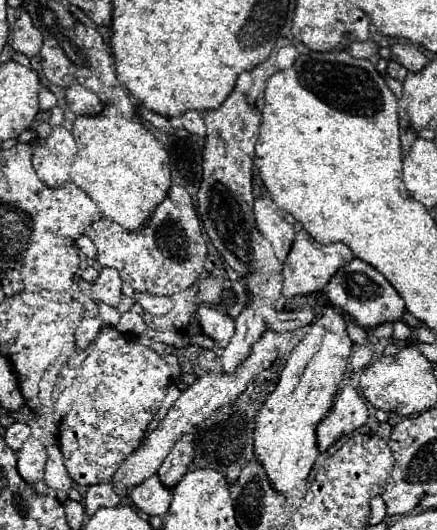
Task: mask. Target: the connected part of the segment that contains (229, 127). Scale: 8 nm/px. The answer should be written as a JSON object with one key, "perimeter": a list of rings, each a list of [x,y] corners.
{"perimeter":[[[236,88],[220,108],[204,112],[206,122],[206,146],[202,152],[202,182],[196,194],[196,212],[200,222],[212,242],[212,246],[224,256],[232,270],[236,270],[252,288],[252,292],[260,298],[276,300],[282,294],[282,266],[278,264],[272,246],[264,236],[258,232],[254,216],[252,216],[252,164],[254,164],[254,148],[256,140],[260,138],[260,110],[254,108],[246,96]]]}

